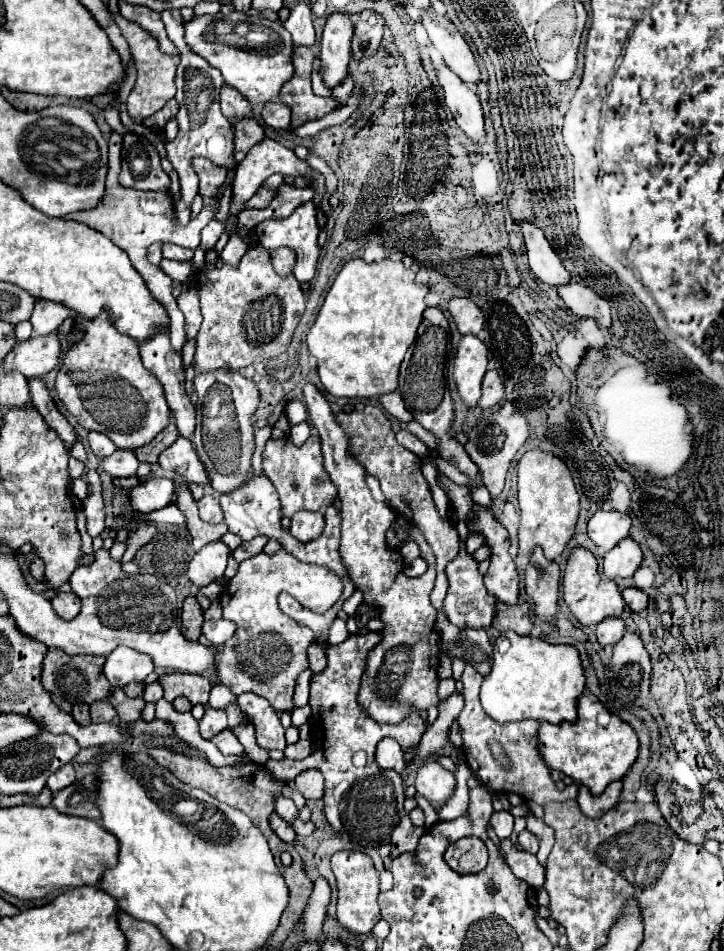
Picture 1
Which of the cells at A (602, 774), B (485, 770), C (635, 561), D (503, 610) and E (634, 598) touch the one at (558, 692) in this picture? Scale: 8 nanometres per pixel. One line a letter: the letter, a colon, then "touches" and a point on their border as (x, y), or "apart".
A: touches (567, 721)
B: touches (496, 719)
C: apart
D: touches (515, 632)
E: apart

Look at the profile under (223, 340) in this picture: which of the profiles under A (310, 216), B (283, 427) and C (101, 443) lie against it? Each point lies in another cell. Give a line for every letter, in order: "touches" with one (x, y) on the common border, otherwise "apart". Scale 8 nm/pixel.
A: touches (262, 246)
B: apart
C: apart

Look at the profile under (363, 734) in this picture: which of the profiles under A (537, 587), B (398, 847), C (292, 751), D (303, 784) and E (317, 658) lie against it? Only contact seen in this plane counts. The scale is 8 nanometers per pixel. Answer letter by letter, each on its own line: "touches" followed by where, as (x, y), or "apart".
A: apart
B: touches (396, 824)
C: touches (305, 757)
D: touches (320, 773)
E: touches (326, 661)

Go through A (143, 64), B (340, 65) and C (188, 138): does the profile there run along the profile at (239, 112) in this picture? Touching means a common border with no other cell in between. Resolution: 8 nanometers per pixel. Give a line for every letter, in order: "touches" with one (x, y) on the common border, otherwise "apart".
A: apart
B: apart
C: touches (220, 105)

